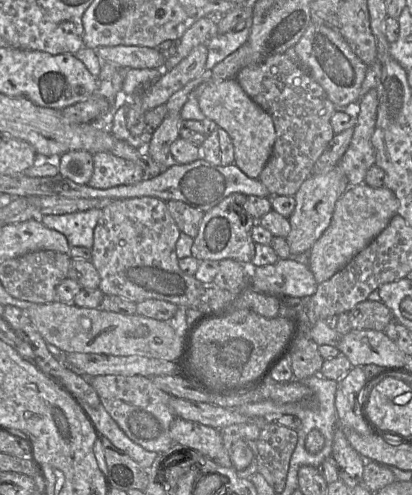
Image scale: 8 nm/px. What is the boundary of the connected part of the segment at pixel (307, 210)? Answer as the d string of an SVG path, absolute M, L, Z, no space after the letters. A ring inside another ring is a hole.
M338 164L328 172L311 174L301 184L293 196L295 199L294 211L287 218L290 224L290 232L285 239L291 256L309 253L313 244L330 225L337 200L349 187L348 180Z

